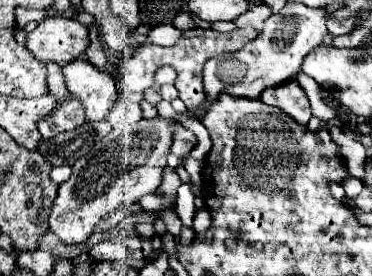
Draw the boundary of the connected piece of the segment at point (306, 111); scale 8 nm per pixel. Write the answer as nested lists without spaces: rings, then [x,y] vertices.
[[[285,81],[277,87],[265,89],[265,93],[261,93],[261,101],[267,105],[277,105],[301,125],[307,125],[307,121],[311,119],[309,99],[297,81]]]

